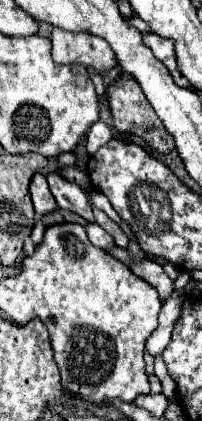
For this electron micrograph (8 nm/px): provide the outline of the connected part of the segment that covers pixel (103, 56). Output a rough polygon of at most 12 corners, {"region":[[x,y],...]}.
{"region":[[52,32],[56,64],[82,64],[104,76],[116,66],[106,40]]}

